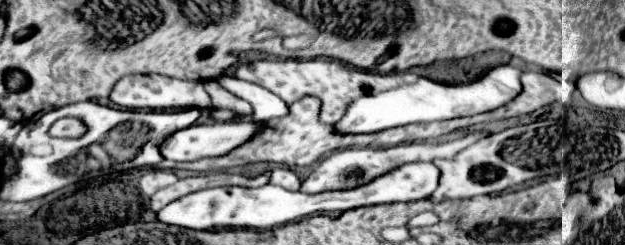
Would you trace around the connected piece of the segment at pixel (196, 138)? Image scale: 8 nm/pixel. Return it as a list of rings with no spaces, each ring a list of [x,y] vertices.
[[[240,120],[196,124],[196,126],[178,130],[172,136],[168,136],[164,140],[160,152],[166,160],[176,160],[176,162],[190,162],[190,160],[200,160],[206,156],[222,156],[222,154],[230,152],[232,148],[238,148],[238,144],[244,144],[246,140],[250,140],[250,136],[254,136],[254,132],[256,132],[254,122],[240,122]]]

